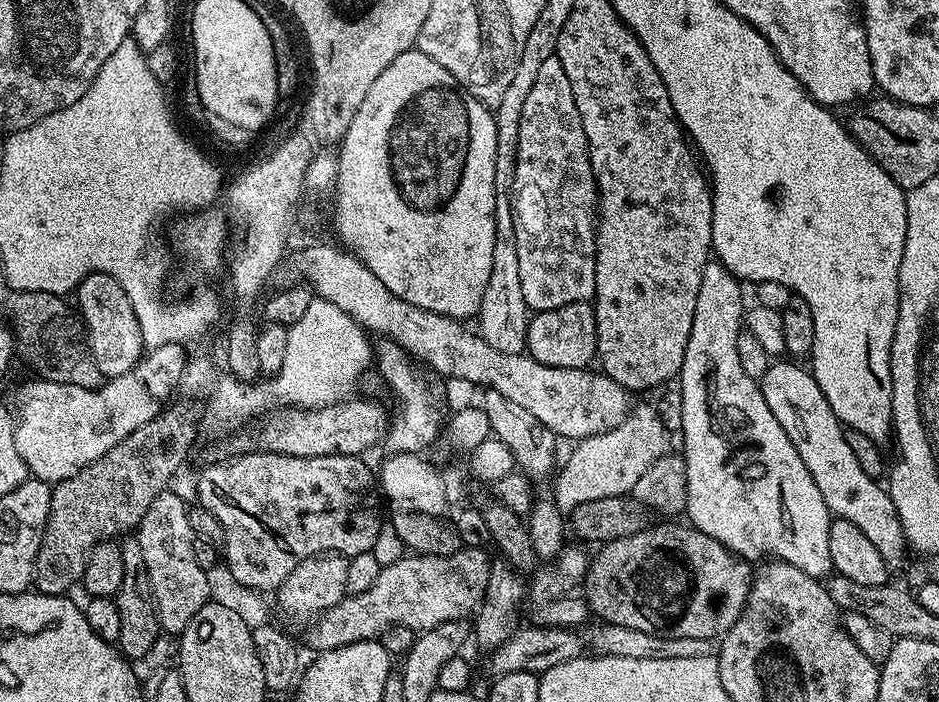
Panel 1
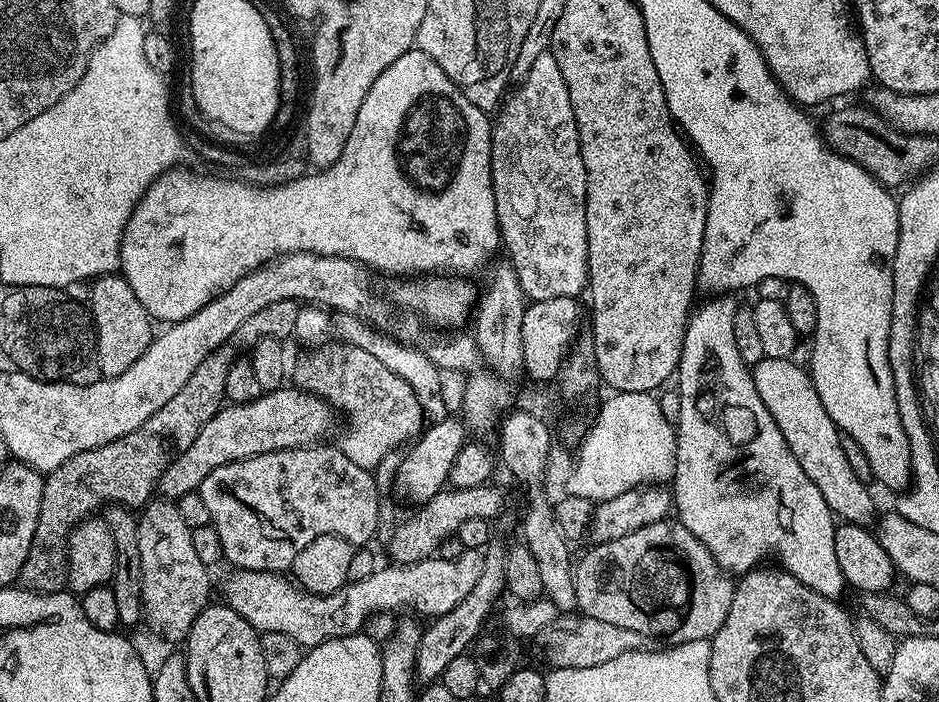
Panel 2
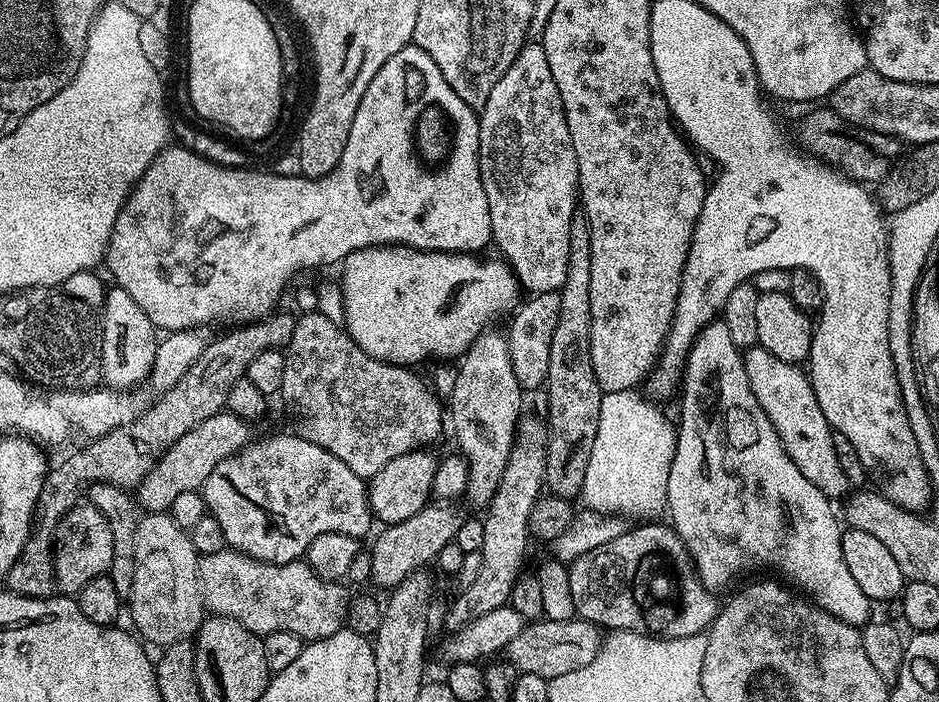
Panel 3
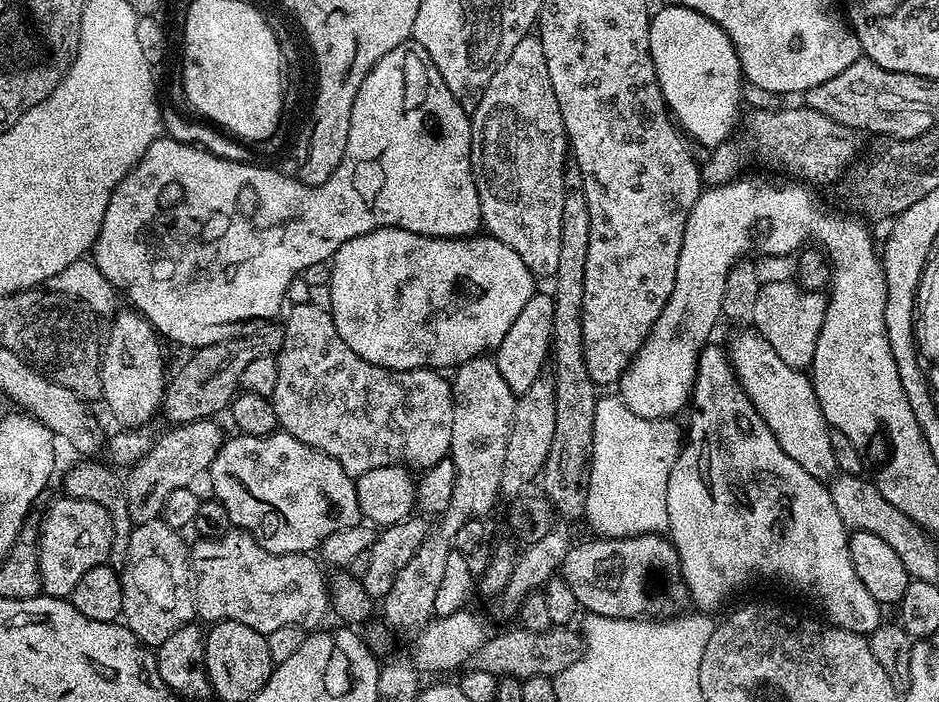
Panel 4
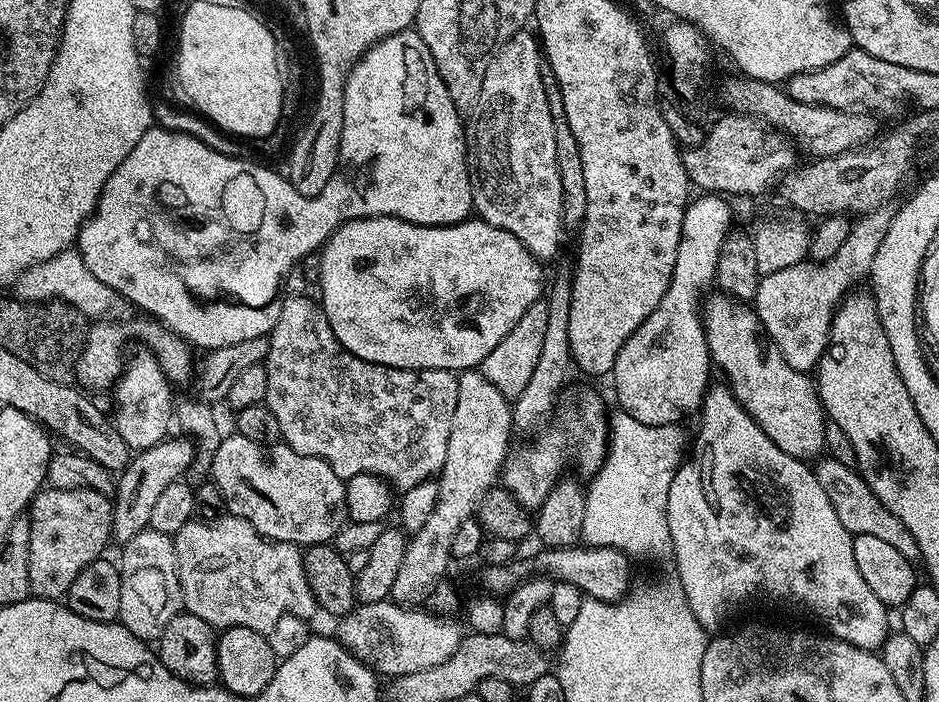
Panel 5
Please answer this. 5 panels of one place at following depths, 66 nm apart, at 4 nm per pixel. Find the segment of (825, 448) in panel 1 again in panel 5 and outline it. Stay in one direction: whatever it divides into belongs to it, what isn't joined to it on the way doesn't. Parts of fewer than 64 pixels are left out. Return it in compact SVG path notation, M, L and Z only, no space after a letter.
M723 294L709 295L702 304L704 337L713 365L724 371L723 379L734 398L762 426L766 438L786 454L812 462L825 451L826 417L820 404L820 393L805 373L795 372L774 346L762 326L755 307Z

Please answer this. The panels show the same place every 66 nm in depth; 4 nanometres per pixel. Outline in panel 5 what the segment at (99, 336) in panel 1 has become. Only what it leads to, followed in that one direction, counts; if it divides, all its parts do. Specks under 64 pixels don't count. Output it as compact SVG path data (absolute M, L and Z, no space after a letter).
M143 351L136 352L133 356L131 353L123 376L114 385L117 404L114 423L118 434L122 434L128 447L133 450L143 450L169 439L171 432L168 431L174 428L174 385L162 370L155 352Z

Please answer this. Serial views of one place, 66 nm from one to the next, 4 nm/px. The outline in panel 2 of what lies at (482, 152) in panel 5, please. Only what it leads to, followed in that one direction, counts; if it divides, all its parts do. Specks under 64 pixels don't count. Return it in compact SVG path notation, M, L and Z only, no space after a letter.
M550 50L534 58L534 64L517 84L495 113L492 126L492 185L502 248L508 251L506 259L514 266L529 301L579 297L588 287L586 166L582 166L570 90L566 90L566 80Z

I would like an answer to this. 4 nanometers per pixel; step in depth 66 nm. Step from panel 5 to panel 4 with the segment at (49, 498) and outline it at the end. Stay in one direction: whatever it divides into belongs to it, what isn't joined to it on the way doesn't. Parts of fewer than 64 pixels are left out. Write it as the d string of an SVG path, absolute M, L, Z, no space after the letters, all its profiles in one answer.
M61 495L59 499L49 506L48 513L43 513L40 522L40 586L45 596L68 598L71 597L74 586L78 586L78 578L82 578L82 574L86 574L86 570L90 570L99 564L109 563L112 554L112 519L110 518L110 514L106 514L106 510L102 510L102 506L98 506L98 502L90 502L89 500L66 495Z

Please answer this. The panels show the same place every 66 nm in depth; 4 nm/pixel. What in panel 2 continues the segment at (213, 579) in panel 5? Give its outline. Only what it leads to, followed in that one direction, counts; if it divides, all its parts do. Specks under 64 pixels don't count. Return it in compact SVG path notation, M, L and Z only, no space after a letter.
M464 550L460 556L447 560L439 554L413 564L393 563L392 568L377 567L370 578L362 582L343 584L337 592L314 596L297 586L287 575L275 572L233 571L224 580L223 603L233 608L250 626L263 634L286 634L307 650L330 638L357 635L365 627L369 616L378 612L399 613L399 608L409 608L417 617L435 618L454 610L482 575L484 552Z

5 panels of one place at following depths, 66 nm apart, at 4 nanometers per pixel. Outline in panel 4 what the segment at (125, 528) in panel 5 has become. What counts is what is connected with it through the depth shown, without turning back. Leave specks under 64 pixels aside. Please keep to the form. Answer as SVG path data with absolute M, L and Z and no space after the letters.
M209 418L169 427L169 432L153 439L152 447L141 460L131 465L129 472L132 473L127 473L126 476L126 506L130 506L133 525L157 519L163 513L166 498L170 498L174 490L195 485L195 480L211 469L214 458L226 439L226 432L216 422Z

